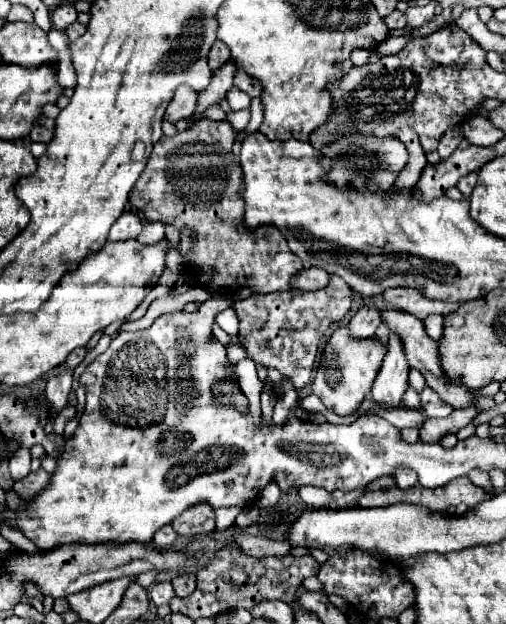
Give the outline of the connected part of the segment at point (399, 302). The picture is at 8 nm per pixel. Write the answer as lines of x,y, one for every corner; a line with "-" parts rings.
396,287
396,289
386,289
384,299
390,303
390,307
406,311
416,315
418,319
426,319
432,313
448,315
458,309
460,303
448,303
448,301
438,301
438,299
428,299
424,297
418,289
412,287

